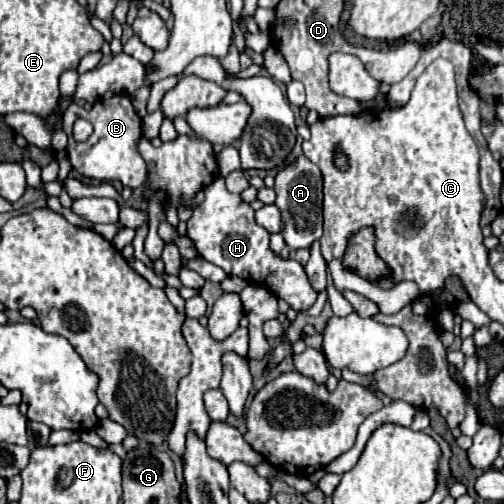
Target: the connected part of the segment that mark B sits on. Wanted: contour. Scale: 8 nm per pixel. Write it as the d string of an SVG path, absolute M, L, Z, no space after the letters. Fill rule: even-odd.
M113 95L111 99L101 99L93 105L91 111L79 107L77 103L71 103L69 109L63 113L61 121L63 131L69 137L67 145L67 157L75 171L79 171L83 177L99 179L99 181L121 181L123 187L137 189L147 181L147 163L137 153L137 139L141 137L141 119L135 113L131 99L127 95ZM83 117L93 125L93 135L85 143L77 143L71 135L73 123Z

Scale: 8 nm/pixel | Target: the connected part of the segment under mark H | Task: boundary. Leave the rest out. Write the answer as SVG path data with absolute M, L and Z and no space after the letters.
M217 177L205 189L205 201L193 211L191 219L187 221L187 235L193 239L195 247L199 249L201 257L209 263L219 265L231 277L243 277L249 283L257 283L269 291L273 291L295 311L309 309L315 299L317 291L313 291L305 269L299 261L283 259L269 247L269 233L255 223L253 209L245 203L239 195L229 193L225 189L223 177Z

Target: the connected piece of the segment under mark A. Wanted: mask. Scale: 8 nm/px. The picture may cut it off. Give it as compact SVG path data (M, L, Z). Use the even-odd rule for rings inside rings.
M305 155L297 157L295 163L283 167L281 171L277 171L275 175L275 193L277 193L277 201L275 205L281 209L283 213L283 237L285 243L291 249L301 249L301 247L311 247L311 243L315 239L321 237L323 233L323 217L321 217L321 207L323 207L323 179L321 179L321 169L309 161Z

